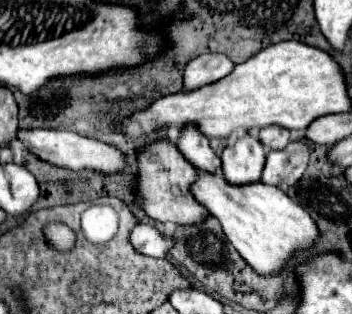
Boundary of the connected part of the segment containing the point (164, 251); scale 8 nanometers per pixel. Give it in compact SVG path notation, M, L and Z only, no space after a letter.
M138 224L132 230L132 246L146 256L154 258L168 258L170 250L174 248L174 238L160 234L158 228L150 224Z

